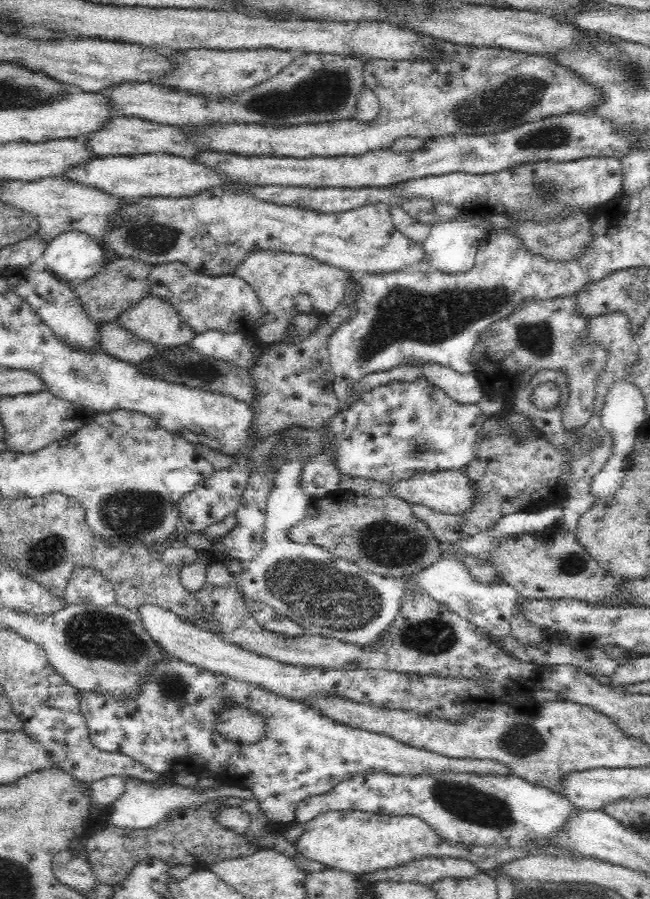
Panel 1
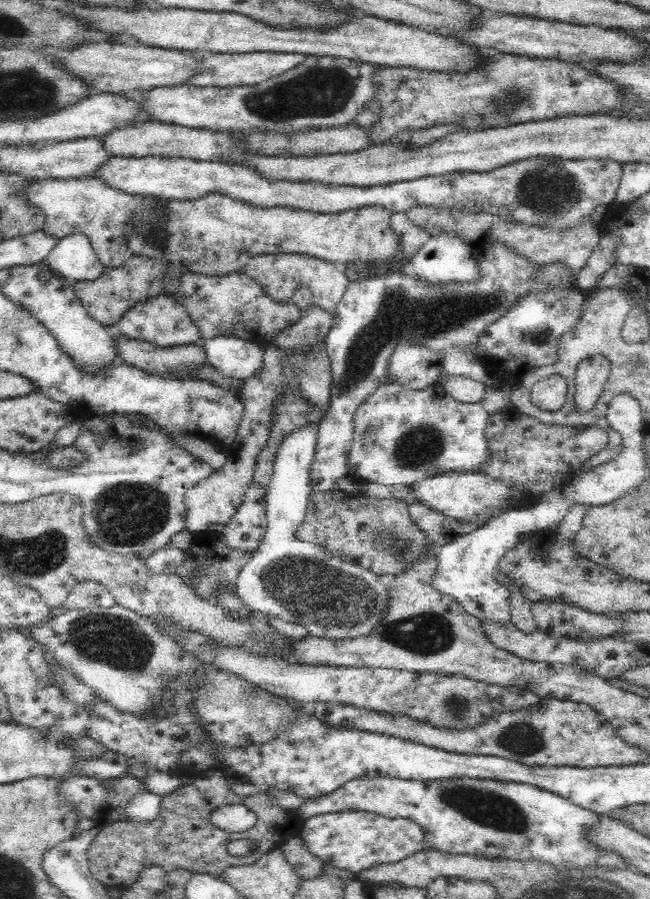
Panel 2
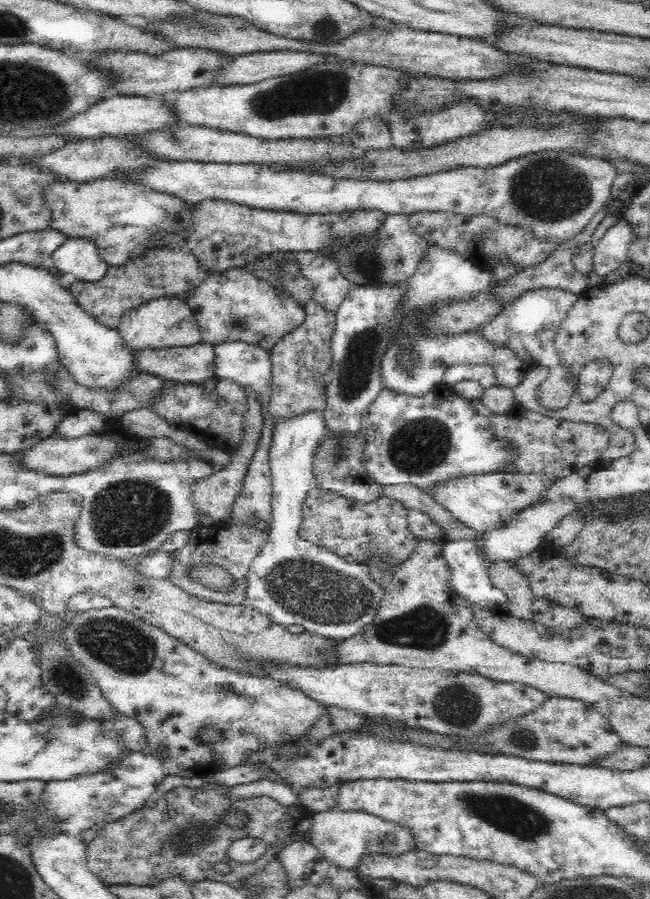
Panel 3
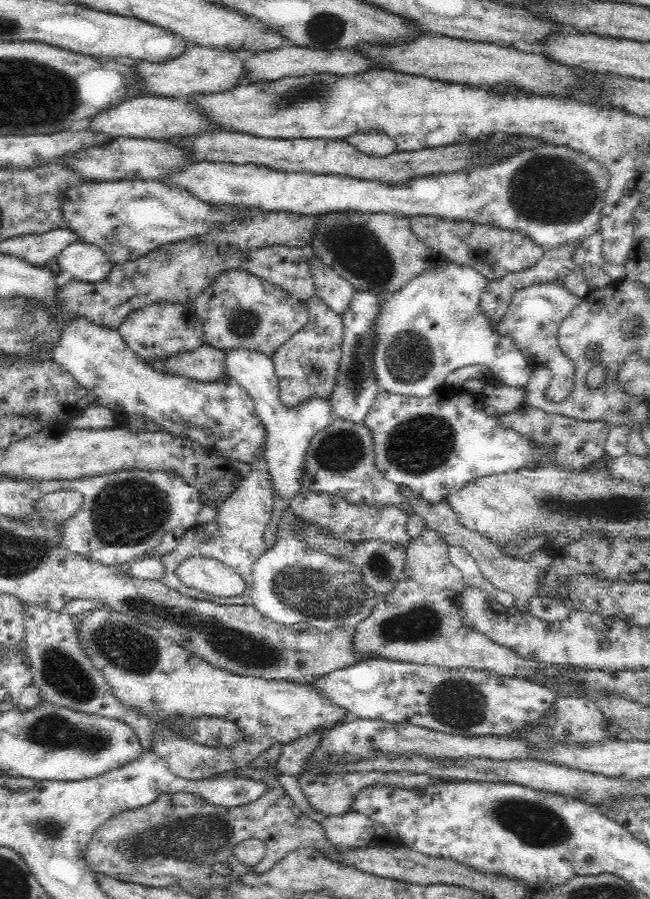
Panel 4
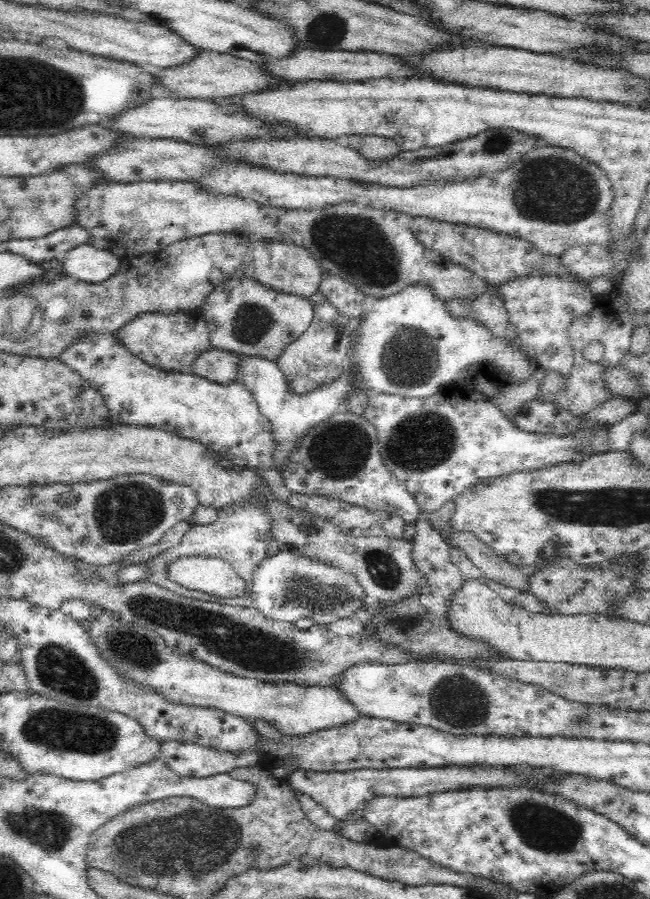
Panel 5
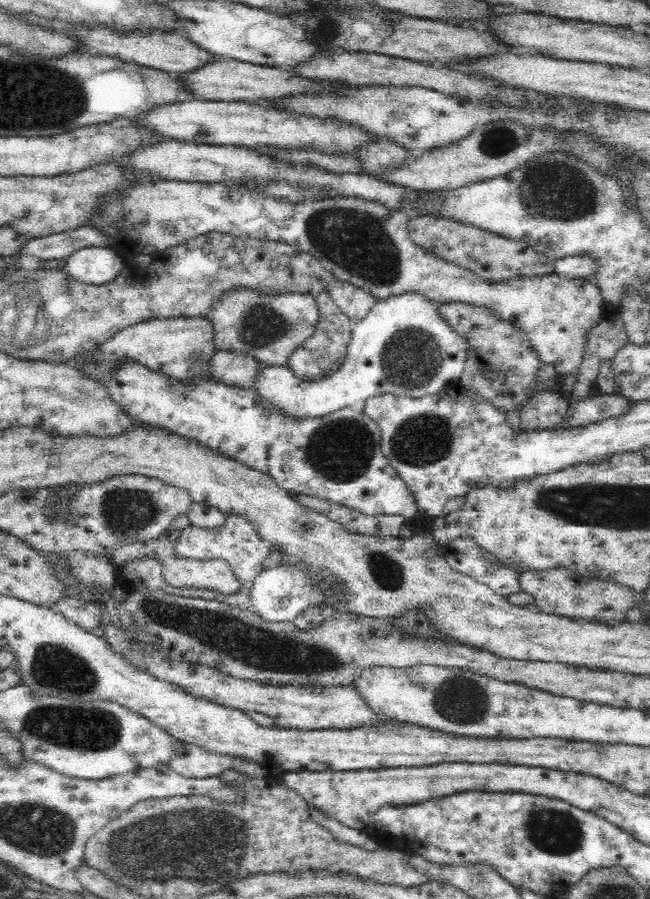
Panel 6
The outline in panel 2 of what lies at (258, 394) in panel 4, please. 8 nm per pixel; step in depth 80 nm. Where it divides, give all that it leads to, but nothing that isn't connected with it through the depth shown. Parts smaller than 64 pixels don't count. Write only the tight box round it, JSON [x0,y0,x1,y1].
[196,336,389,639]

